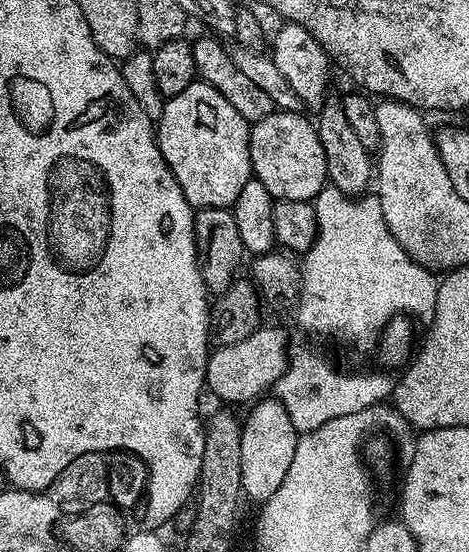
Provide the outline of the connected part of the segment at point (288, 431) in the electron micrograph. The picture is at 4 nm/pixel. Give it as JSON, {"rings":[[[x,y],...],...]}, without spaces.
{"rings":[[[262,397],[254,401],[248,410],[249,415],[246,418],[244,416],[241,427],[241,493],[246,499],[257,502],[256,504],[264,504],[268,498],[275,496],[275,492],[279,492],[279,484],[283,484],[283,476],[287,476],[287,468],[291,468],[299,432],[291,424],[287,408],[283,408],[283,404],[278,402],[276,397]]]}

